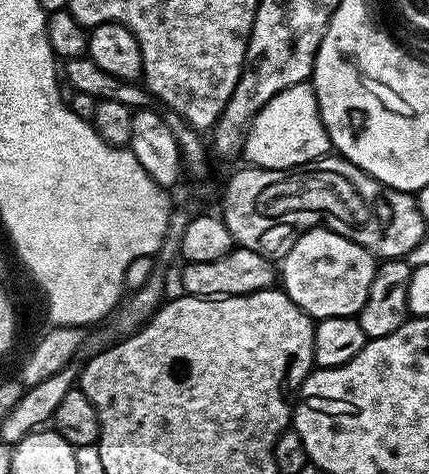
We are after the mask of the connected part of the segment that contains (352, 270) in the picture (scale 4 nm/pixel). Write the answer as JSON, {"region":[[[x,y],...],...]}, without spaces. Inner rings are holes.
{"region":[[[307,229],[294,240],[291,251],[287,251],[287,255],[280,258],[279,281],[283,286],[283,292],[314,319],[356,317],[367,299],[367,291],[371,291],[371,279],[376,270],[373,254],[356,245],[351,239],[330,229]]]}

